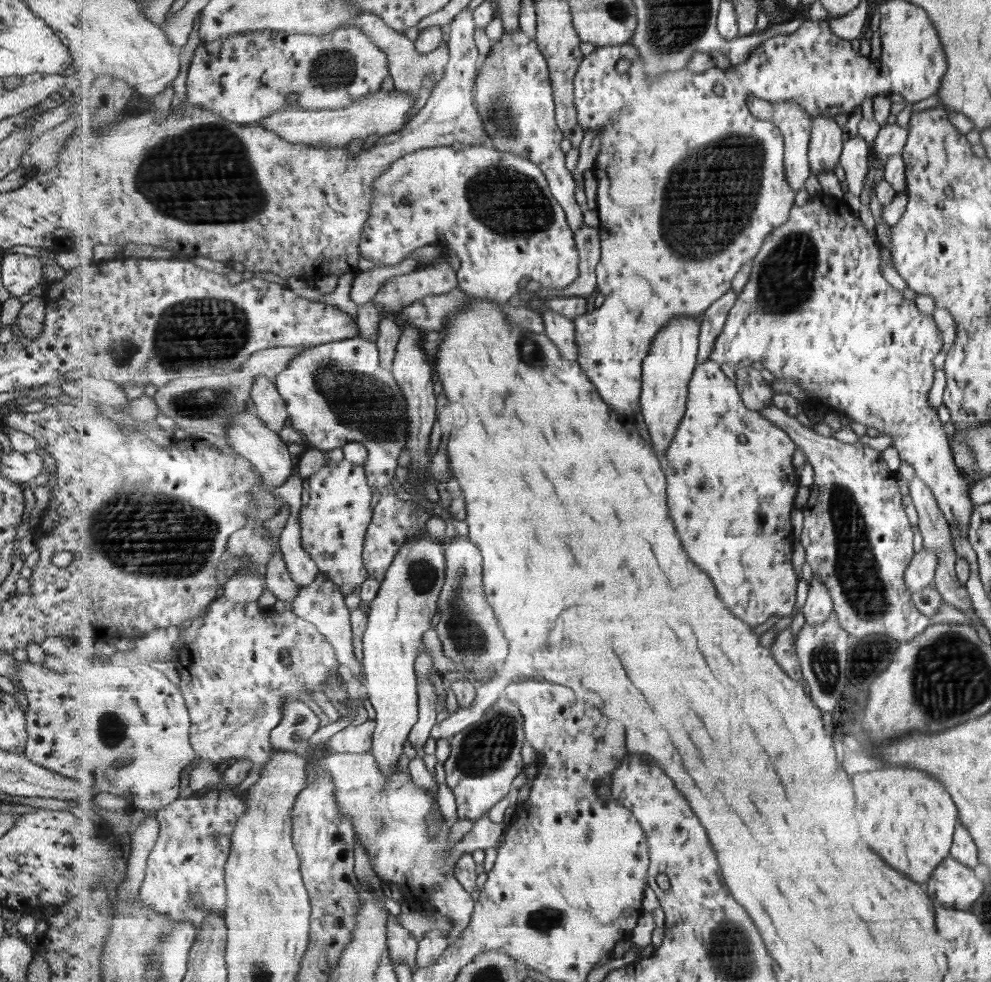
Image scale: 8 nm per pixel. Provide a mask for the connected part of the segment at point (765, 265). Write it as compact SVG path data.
M820 193L811 197L811 200L803 206L794 206L790 212L790 219L782 227L776 228L767 236L762 250L757 258L754 258L749 284L738 295L737 302L730 311L728 321L724 326L724 331L715 341L710 360L736 367L743 362L761 362L763 367L775 376L775 379L797 379L808 394L808 404L826 404L827 407L832 407L833 411L837 411L855 422L875 428L881 435L889 435L893 440L891 446L897 448L900 459L912 466L915 475L919 475L929 487L930 493L935 497L938 507L949 523L949 528L953 527L965 531L969 527L970 516L974 508L974 505L967 498L967 489L970 482L961 474L957 465L953 464L954 458L951 458L951 452L949 452L949 446L947 446L947 436L941 430L941 424L935 416L936 410L931 409L927 404L928 390L931 386L931 376L933 376L931 358L941 348L941 336L939 336L939 330L933 324L931 315L923 314L919 310L916 301L906 298L904 291L896 290L883 278L883 274L881 274L881 248L882 245L875 238L875 233L867 231L867 228L861 222L861 218L844 199L837 199L829 194Z

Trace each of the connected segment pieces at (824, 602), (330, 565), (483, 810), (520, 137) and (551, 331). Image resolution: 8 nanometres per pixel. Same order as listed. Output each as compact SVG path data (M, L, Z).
M813 575L802 610L805 623L813 624L813 626L825 624L829 620L829 616L835 614L834 600L830 588L827 588L823 579L819 578L819 575Z
M343 458L339 463L328 463L326 467L315 471L308 478L310 501L302 507L298 518L301 528L301 546L309 553L311 559L315 560L320 573L338 584L344 595L353 594L355 588L361 588L370 577L363 553L367 531L374 518L374 508L371 508L373 490L366 475L366 468L364 465Z
M503 695L479 722L450 738L451 757L444 764L446 784L451 788L461 820L483 818L499 800L514 792L514 780L523 772L524 744L528 743L524 716L515 700Z
M513 31L504 33L499 42L491 46L491 50L480 63L481 72L478 73L475 86L475 101L478 113L486 124L487 133L493 141L496 150L514 153L535 162L546 174L550 189L565 210L569 224L574 232L583 225L583 210L575 200L575 178L567 170L567 156L561 148L561 142L566 139L562 128L556 119L556 102L551 80L549 63L539 46L538 40L533 40L526 32Z
M545 309L546 332L548 337L561 349L563 358L578 360L578 346L576 343L575 324L573 319L563 316L560 312Z

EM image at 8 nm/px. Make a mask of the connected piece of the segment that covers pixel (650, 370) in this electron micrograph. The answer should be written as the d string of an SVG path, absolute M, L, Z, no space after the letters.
M701 315L697 318L684 316L671 320L651 342L649 356L643 363L643 390L640 400L642 415L652 446L660 460L665 462L668 462L668 450L687 413L690 382L698 366L701 331Z

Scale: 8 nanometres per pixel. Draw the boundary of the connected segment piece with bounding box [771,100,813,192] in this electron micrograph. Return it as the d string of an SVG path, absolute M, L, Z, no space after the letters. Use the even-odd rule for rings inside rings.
M796 102L773 106L771 120L779 125L786 144L786 174L790 185L795 191L803 190L809 180L810 141L812 136L813 118Z

